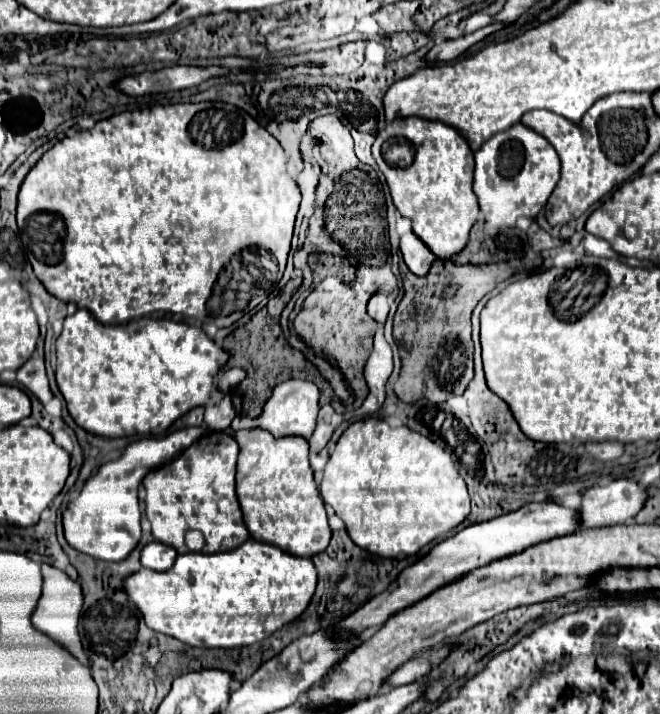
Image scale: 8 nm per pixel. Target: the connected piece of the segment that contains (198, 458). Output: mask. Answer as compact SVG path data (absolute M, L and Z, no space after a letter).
M210 432L198 438L170 464L150 472L144 478L146 488L146 516L152 524L152 536L172 546L178 554L186 554L184 536L188 530L200 530L206 546L204 552L228 552L250 538L242 510L234 490L238 444L230 434Z

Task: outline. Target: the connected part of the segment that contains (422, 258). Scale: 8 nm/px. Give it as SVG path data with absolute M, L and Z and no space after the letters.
M406 232L400 240L400 250L404 256L406 266L410 268L410 272L414 272L416 276L426 276L430 266L434 264L436 256L434 252L430 252L430 248L414 234L414 232Z

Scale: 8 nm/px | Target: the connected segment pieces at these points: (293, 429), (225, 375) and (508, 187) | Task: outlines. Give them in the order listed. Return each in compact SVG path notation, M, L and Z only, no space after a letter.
M286 380L282 384L276 384L272 390L272 396L266 400L262 412L258 418L248 418L246 416L236 416L232 422L232 430L242 430L242 428L262 428L268 430L274 438L282 436L302 436L310 438L316 426L316 414L318 414L318 388L314 382L308 380Z
M233 368L217 374L214 384L219 390L226 392L226 390L236 387L245 377L246 372L244 370Z
M522 122L510 126L504 132L494 134L488 142L484 142L476 150L476 170L474 170L474 194L478 198L480 210L484 214L484 232L486 234L498 234L502 228L512 228L516 226L518 218L536 218L538 212L546 206L554 186L558 184L560 178L560 158L556 150L550 146L550 142L524 126Z

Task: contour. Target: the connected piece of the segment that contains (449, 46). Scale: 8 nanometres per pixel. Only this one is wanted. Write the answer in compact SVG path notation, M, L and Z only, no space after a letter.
M488 24L472 34L466 34L466 36L460 36L456 40L446 40L442 44L436 44L428 54L426 54L426 60L428 62L434 62L434 60L442 60L442 62L448 62L448 60L454 60L458 58L462 52L466 52L472 44L480 42L482 38L486 38L488 34L492 34L494 30L502 28L504 24Z

